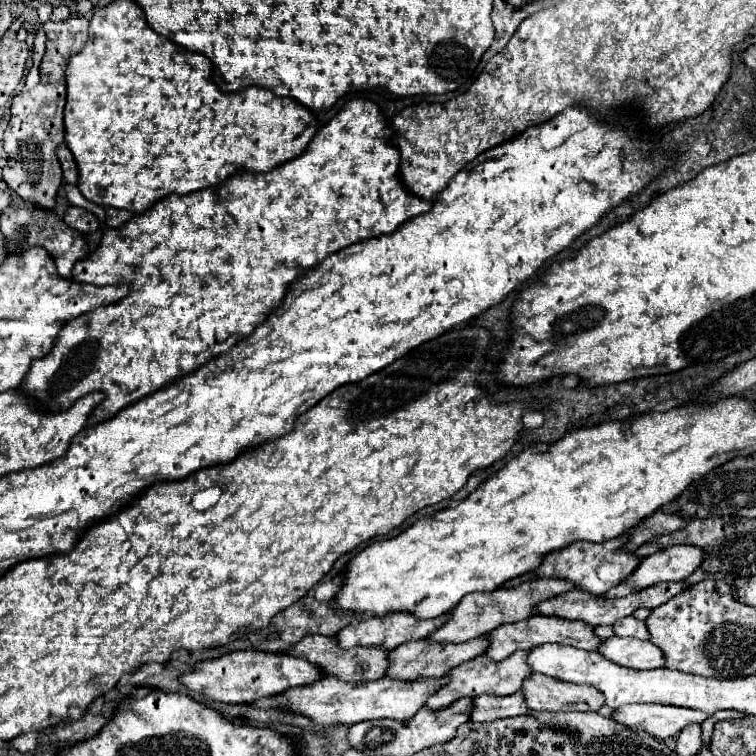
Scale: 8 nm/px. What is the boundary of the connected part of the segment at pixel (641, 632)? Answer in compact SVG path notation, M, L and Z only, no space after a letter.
M627 616L627 618L617 620L613 624L613 632L617 636L631 636L631 638L639 638L639 640L647 640L649 638L649 632L647 632L645 622L635 620L633 616Z

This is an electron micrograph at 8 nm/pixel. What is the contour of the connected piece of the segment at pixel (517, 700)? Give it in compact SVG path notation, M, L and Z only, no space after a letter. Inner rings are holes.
M521 692L509 694L509 696L477 696L473 698L473 712L471 722L493 722L501 718L513 718L525 714L525 698L521 698Z

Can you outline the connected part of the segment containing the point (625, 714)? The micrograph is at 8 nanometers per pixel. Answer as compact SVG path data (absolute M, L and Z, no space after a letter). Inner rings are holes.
M629 704L621 706L611 714L611 720L627 726L643 730L655 738L671 738L677 736L687 724L703 722L707 714L697 710L685 710L667 704Z

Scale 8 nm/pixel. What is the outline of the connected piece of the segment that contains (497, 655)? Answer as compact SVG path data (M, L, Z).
M531 616L531 618L525 618L525 620L519 620L519 622L513 622L513 624L503 624L495 630L491 630L487 636L487 650L483 652L485 658L493 660L493 662L499 662L503 658L507 658L511 652L515 650L529 650L533 646L539 646L539 644L547 644L547 642L557 642L557 644L569 644L569 646L575 646L575 648L583 648L583 650L597 650L599 646L599 638L593 634L593 628L591 626L585 626L585 622L569 622L569 620L563 620L563 618L553 618L553 616Z

